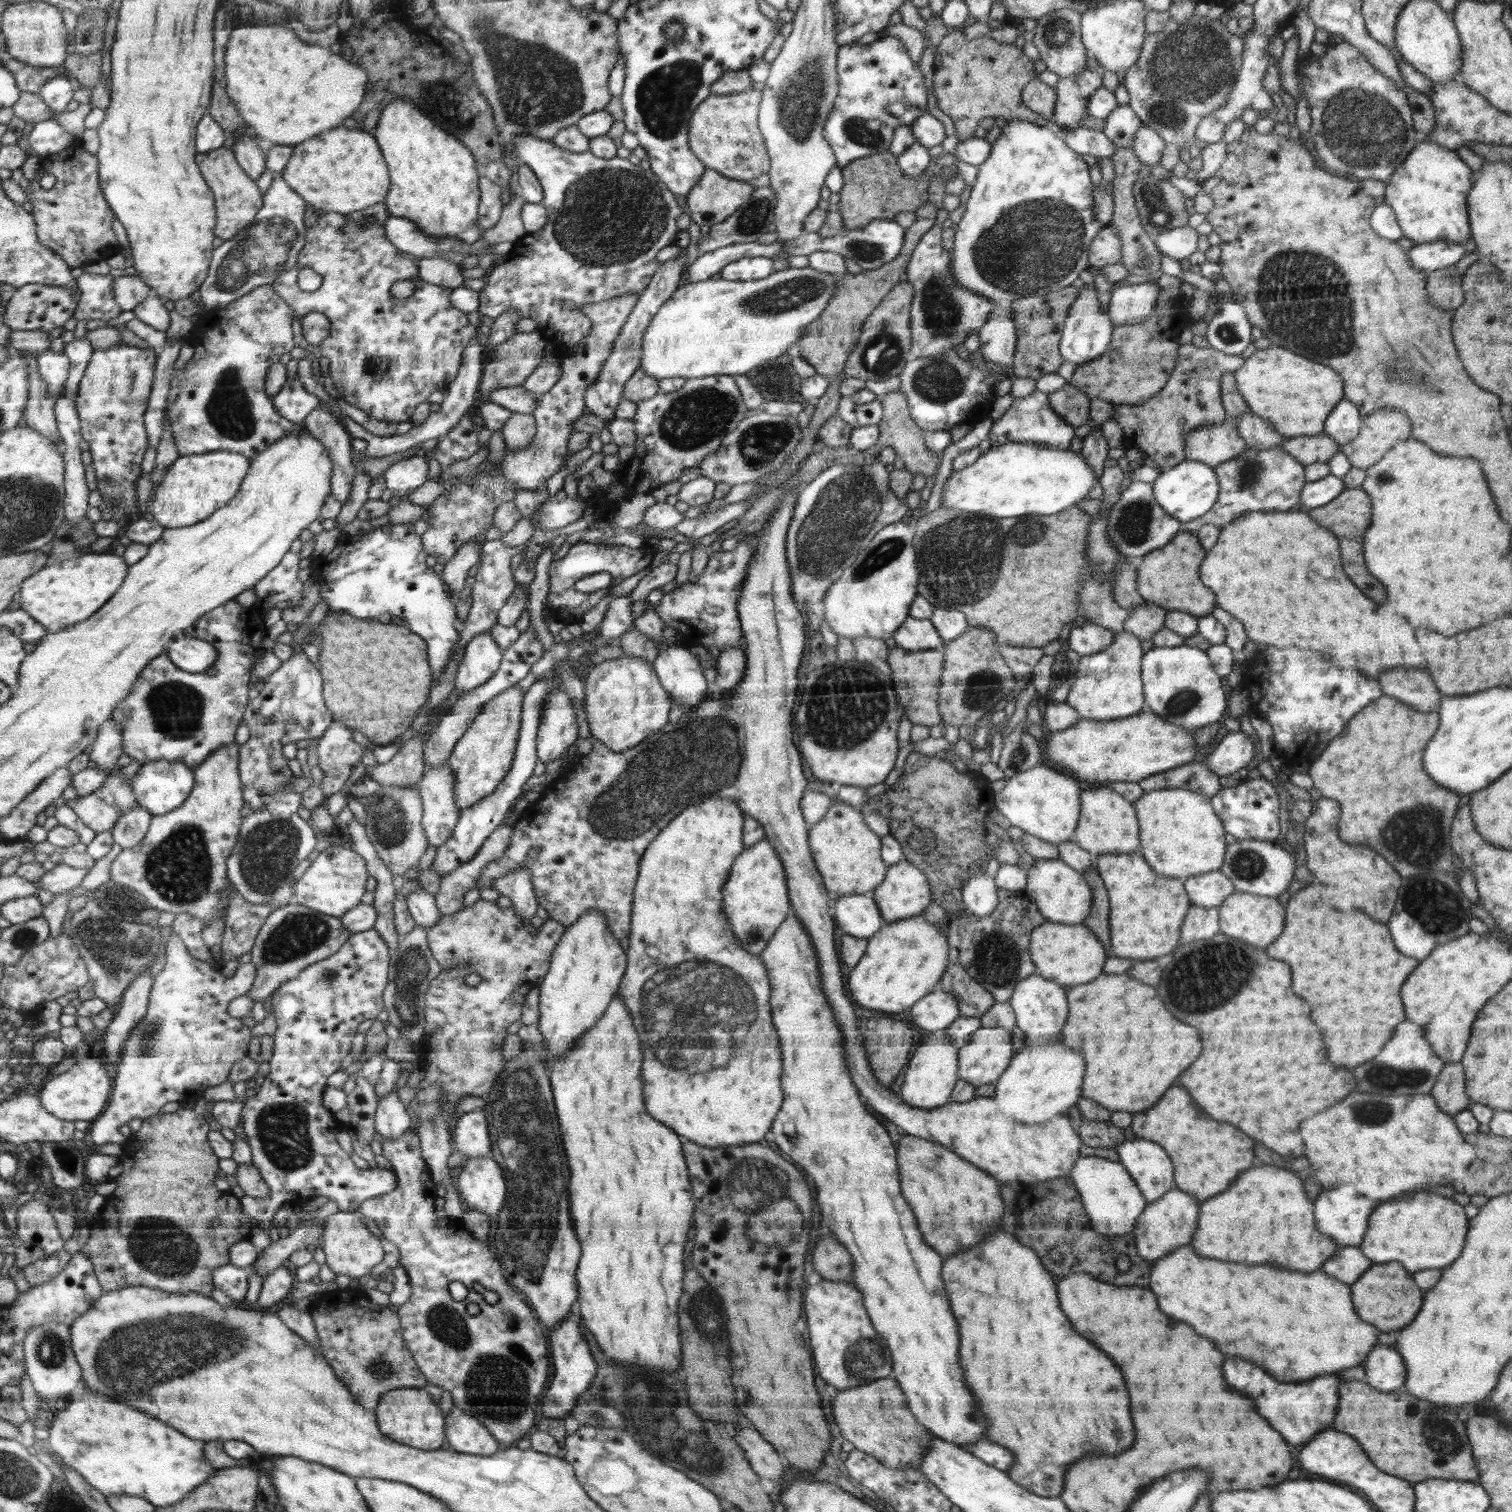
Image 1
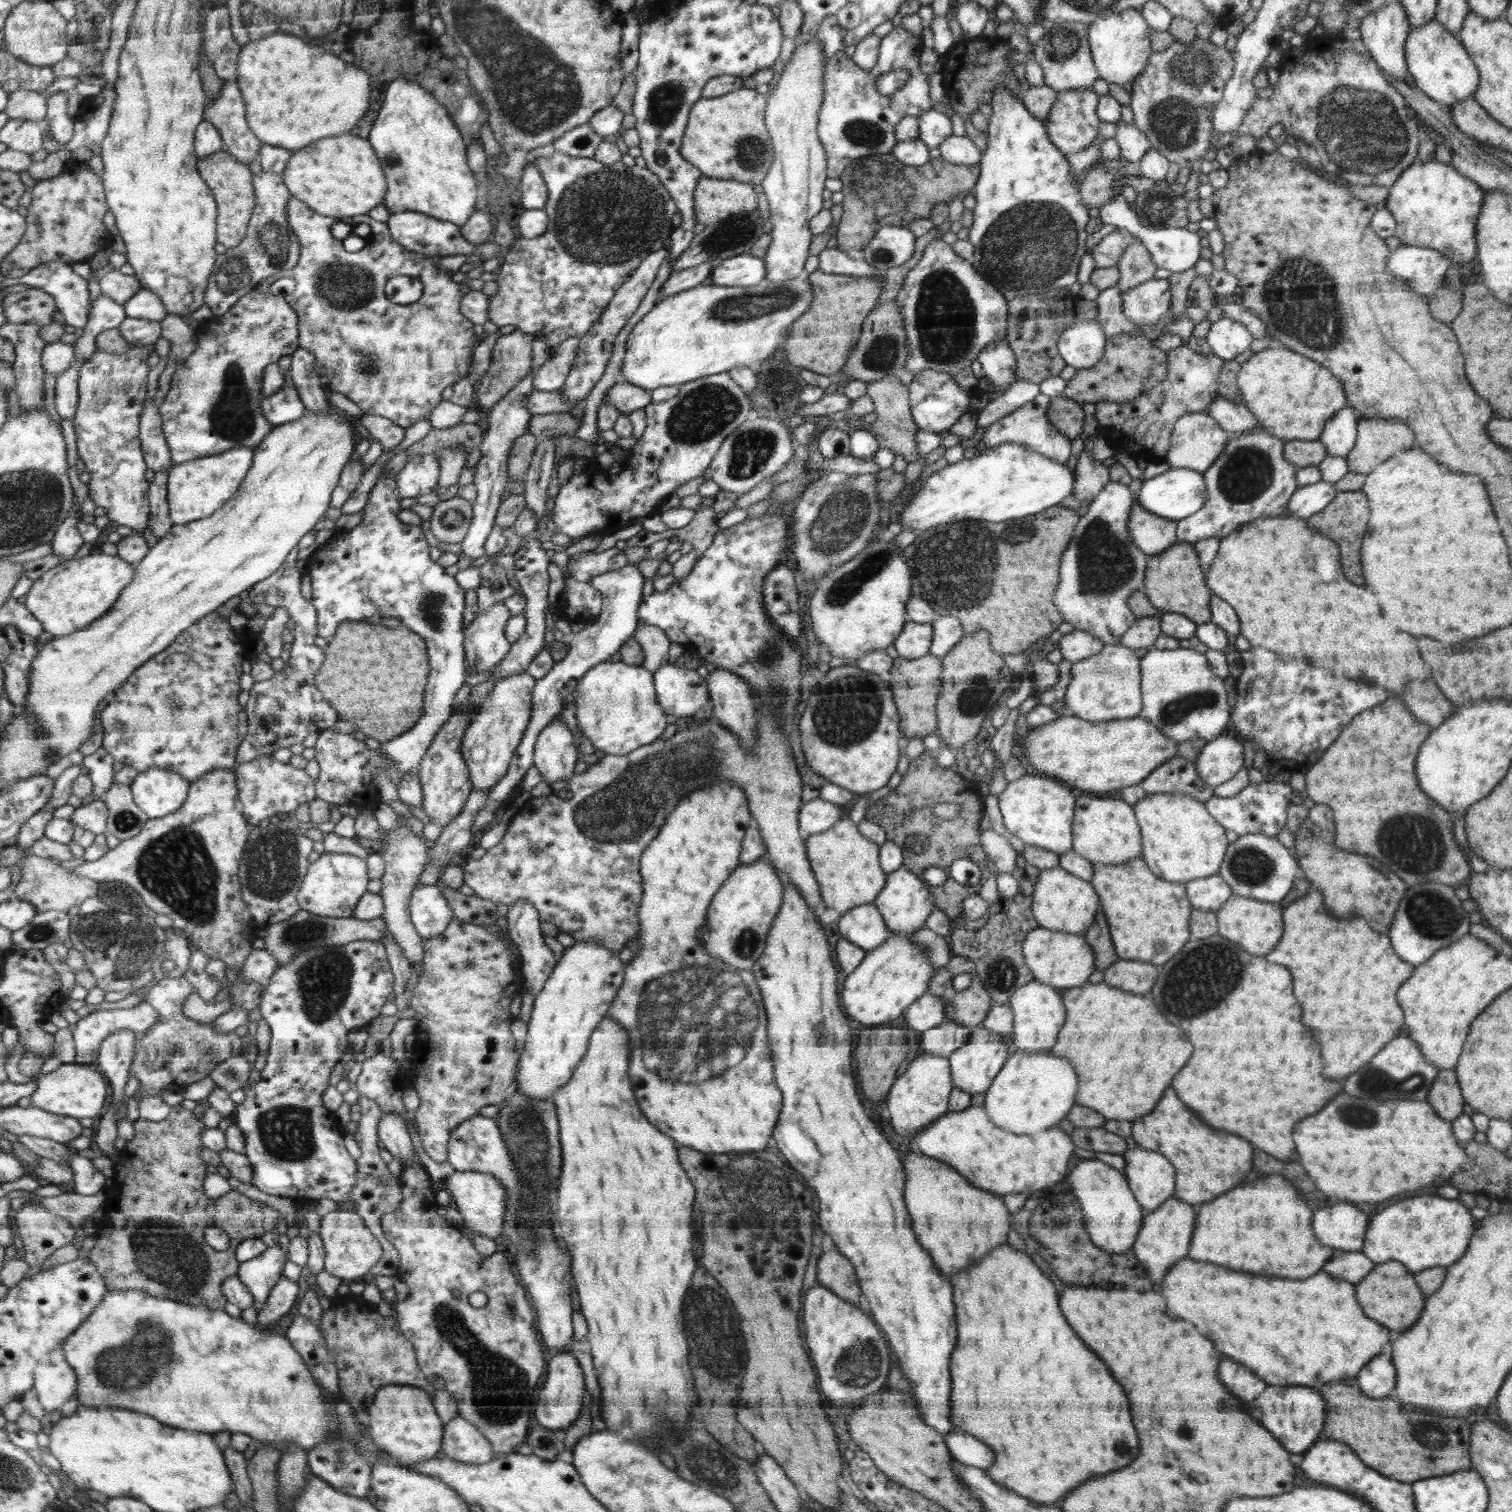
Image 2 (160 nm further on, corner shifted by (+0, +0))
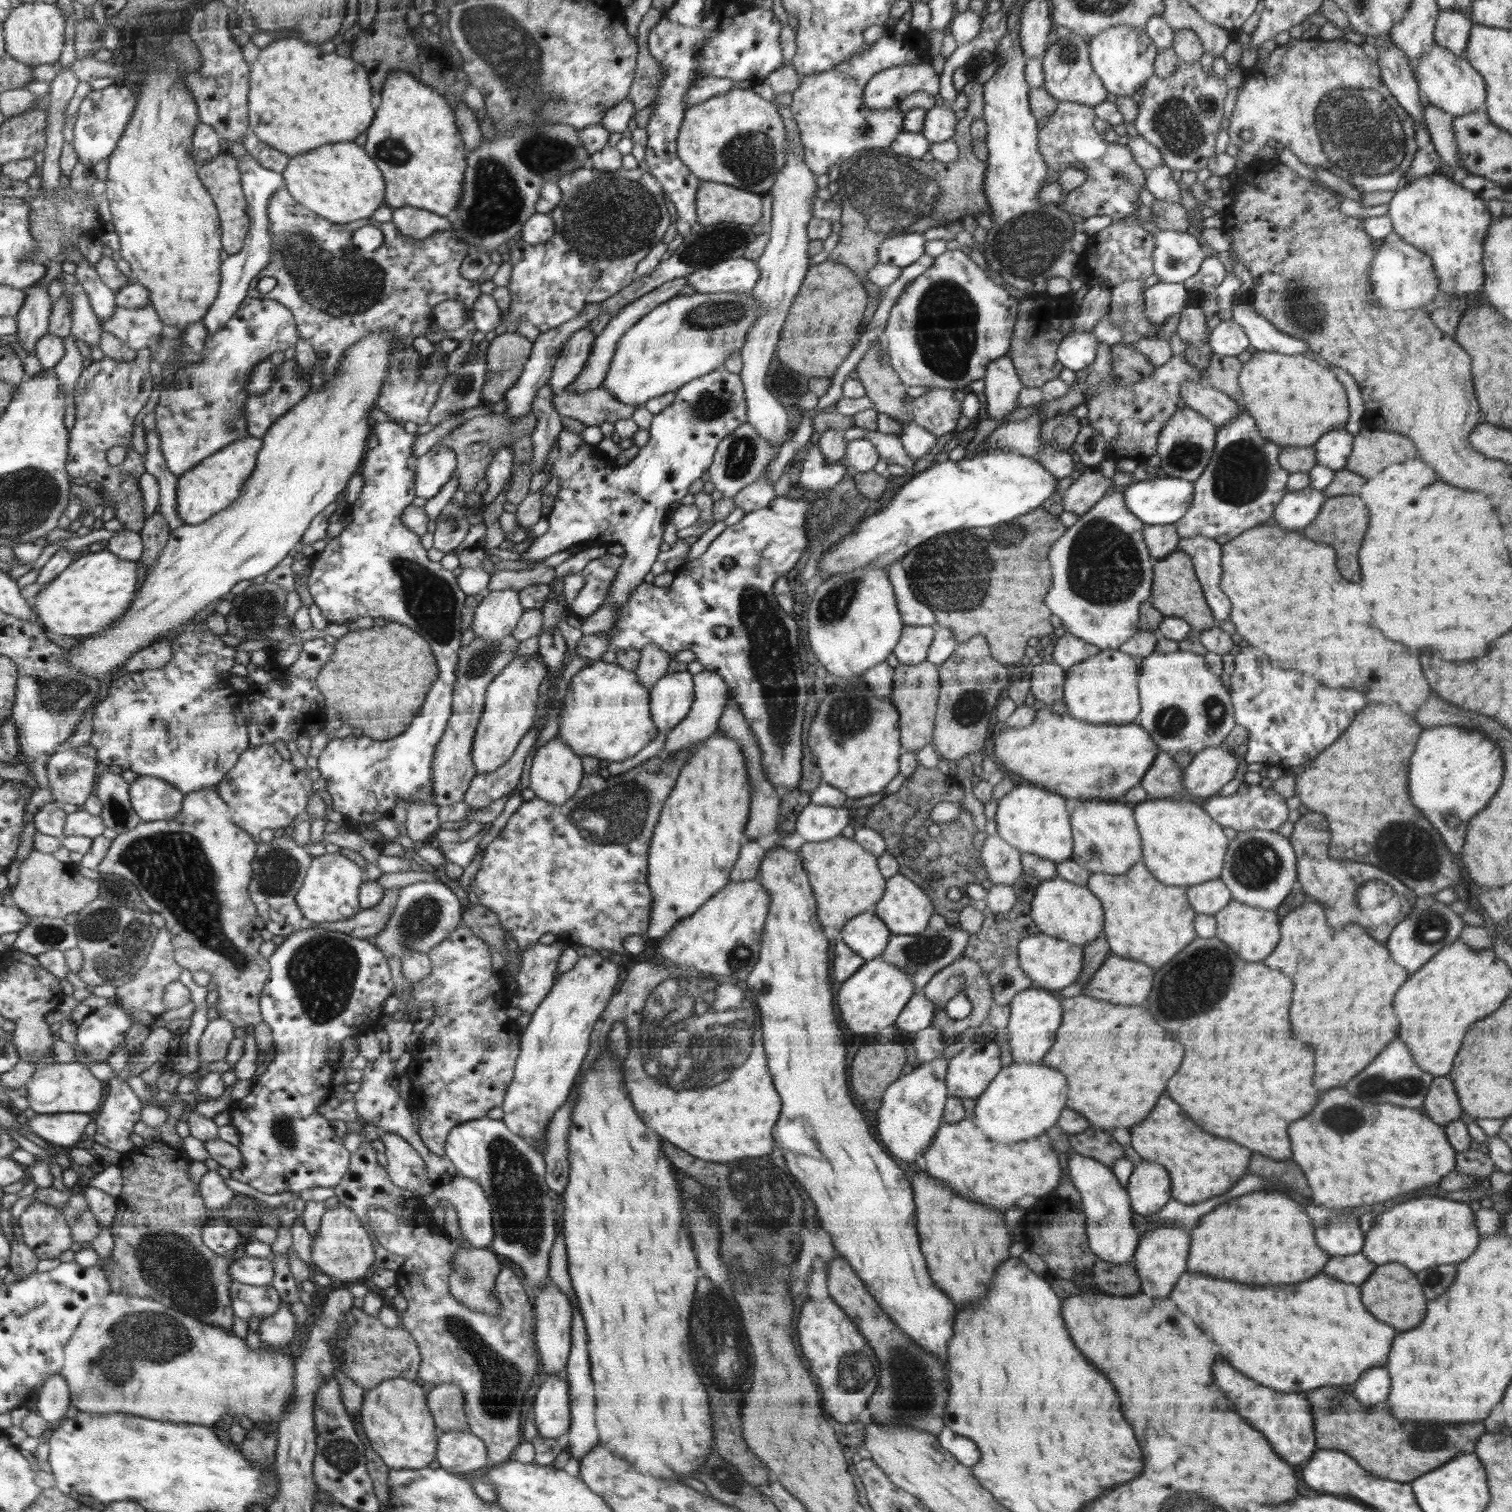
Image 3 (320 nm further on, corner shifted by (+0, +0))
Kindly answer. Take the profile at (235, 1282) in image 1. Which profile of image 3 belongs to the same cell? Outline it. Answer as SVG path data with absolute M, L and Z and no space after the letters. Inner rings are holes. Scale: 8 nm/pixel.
M233 1281L229 1294L232 1298L233 1314L253 1325L277 1312L282 1305L278 1291L271 1284L256 1286Z

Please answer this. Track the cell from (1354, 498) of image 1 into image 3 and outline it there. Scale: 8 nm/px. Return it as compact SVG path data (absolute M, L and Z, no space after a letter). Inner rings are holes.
M1342 494L1326 499L1322 504L1318 516L1308 525L1301 529L1301 533L1314 542L1320 542L1332 546L1336 550L1336 566L1340 574L1346 580L1360 582L1360 566L1358 566L1358 550L1367 532L1369 525L1369 510L1359 495Z

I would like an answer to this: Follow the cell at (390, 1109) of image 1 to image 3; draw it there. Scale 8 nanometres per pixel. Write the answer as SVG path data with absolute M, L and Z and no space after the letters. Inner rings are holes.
M384 1132L380 1141L386 1147L386 1172L398 1188L410 1190L420 1197L438 1187L427 1181L426 1163L412 1144L391 1132Z

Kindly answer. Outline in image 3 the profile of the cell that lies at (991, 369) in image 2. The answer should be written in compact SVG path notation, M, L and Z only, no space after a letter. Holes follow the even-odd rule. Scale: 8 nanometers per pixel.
M1005 355L991 362L984 382L988 416L1002 423L1004 416L1018 407L1018 394L1023 387L1011 358Z

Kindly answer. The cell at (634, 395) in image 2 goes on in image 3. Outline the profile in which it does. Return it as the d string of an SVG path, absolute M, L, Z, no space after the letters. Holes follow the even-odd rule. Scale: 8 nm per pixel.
M600 386L589 392L556 392L552 406L562 417L575 418L586 427L600 426L603 422L616 422L631 418L640 405L626 404L618 401L616 395Z

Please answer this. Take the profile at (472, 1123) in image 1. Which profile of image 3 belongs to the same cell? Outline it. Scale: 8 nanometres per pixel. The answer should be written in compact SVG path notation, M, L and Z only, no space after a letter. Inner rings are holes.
M487 1117L478 1118L474 1121L468 1121L456 1126L456 1128L450 1132L448 1141L445 1143L444 1156L449 1158L450 1162L456 1167L458 1175L466 1178L473 1178L476 1182L480 1182L481 1187L489 1197L489 1202L492 1203L493 1227L496 1231L496 1236L493 1238L492 1244L488 1247L498 1254L498 1256L502 1256L507 1263L520 1266L519 1270L525 1275L525 1279L528 1280L528 1284L530 1284L530 1288L532 1288L533 1292L541 1292L541 1288L547 1286L547 1282L550 1281L549 1256L554 1242L554 1204L552 1204L552 1200L550 1200L550 1196L548 1196L549 1185L547 1182L544 1182L544 1168L547 1168L547 1166L544 1166L544 1156L538 1154L538 1152L534 1152L534 1150L524 1142L522 1137L518 1137L517 1134L514 1134L513 1131L505 1125L505 1122L502 1122L502 1120L492 1120L492 1118Z

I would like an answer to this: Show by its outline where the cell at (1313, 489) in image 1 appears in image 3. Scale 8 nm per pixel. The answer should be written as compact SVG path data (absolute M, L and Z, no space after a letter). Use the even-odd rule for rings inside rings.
M1309 486L1296 492L1287 492L1276 505L1271 517L1284 530L1303 529L1318 516L1326 499L1323 490Z

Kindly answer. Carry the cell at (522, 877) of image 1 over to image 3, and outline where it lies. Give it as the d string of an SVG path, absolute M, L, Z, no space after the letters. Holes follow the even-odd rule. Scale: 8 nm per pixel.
M537 942L521 951L521 966L515 976L519 993L514 996L510 1004L522 1011L517 1023L523 1031L538 1005L554 986L557 973L555 961L559 949L560 946L556 942L550 945Z

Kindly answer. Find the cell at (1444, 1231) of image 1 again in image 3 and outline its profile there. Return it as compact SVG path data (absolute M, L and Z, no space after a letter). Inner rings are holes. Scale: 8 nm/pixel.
M1426 1196L1420 1200L1410 1200L1376 1216L1374 1226L1366 1234L1365 1240L1362 1252L1372 1262L1402 1262L1406 1264L1406 1268L1420 1272L1434 1264L1466 1260L1477 1249L1481 1234L1477 1231L1475 1213L1470 1205L1443 1196Z

